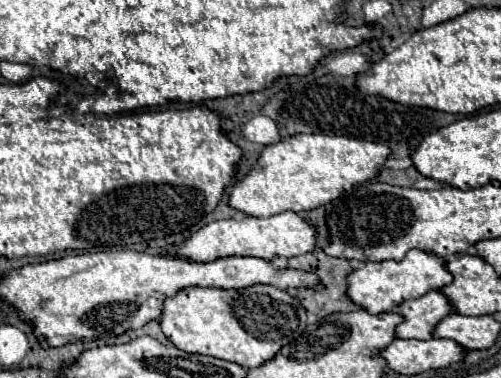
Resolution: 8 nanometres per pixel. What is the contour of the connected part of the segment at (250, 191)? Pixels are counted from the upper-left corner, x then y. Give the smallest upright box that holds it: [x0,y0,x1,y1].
[229,135,389,217]

